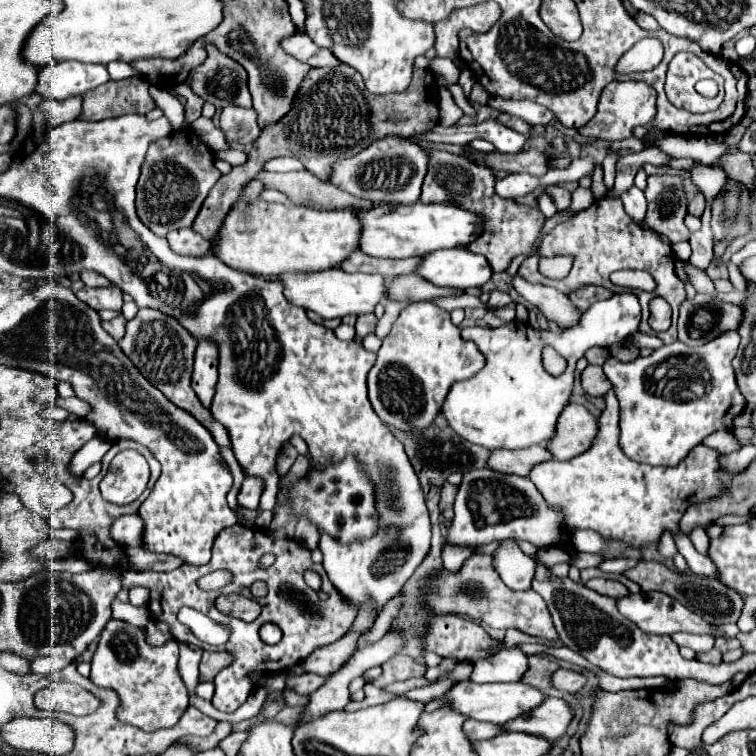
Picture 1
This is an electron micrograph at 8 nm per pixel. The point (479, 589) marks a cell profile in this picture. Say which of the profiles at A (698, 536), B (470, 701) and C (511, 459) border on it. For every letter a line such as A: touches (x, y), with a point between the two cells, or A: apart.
A: apart
B: apart
C: apart

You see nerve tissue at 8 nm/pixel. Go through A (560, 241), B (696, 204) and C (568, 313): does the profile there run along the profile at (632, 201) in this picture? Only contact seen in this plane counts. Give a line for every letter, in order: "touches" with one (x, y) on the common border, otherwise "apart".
A: touches (626, 213)
B: apart
C: apart

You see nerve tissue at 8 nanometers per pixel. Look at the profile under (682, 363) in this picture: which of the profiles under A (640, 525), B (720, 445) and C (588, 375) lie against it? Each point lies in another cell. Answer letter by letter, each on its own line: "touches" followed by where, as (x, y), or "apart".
A: touches (628, 456)
B: touches (715, 431)
C: touches (606, 376)

